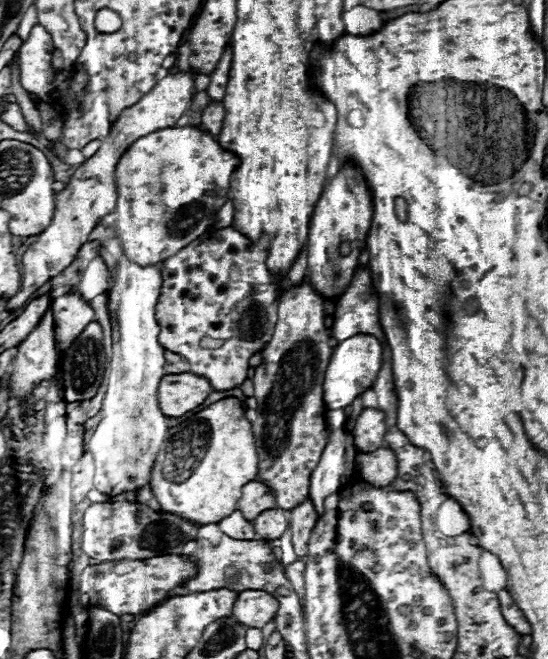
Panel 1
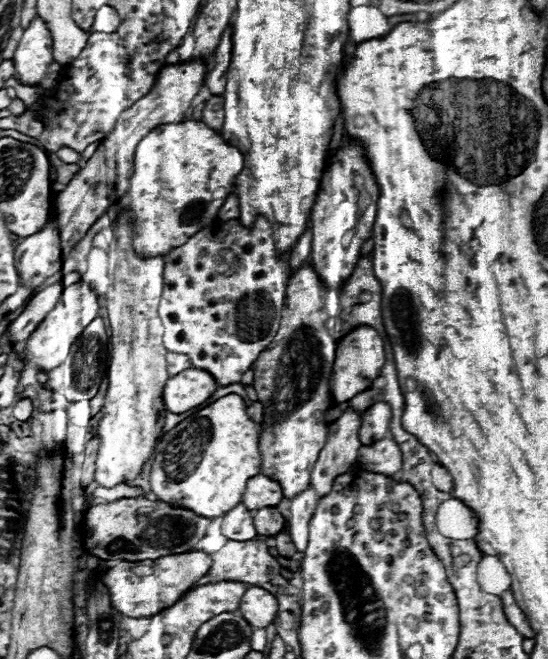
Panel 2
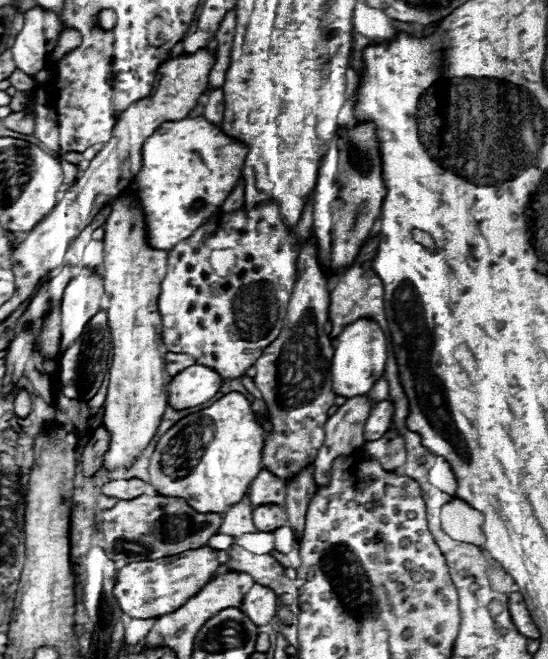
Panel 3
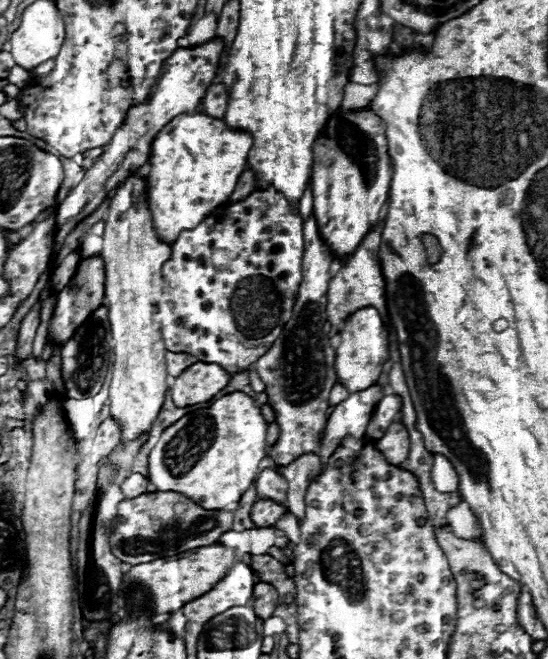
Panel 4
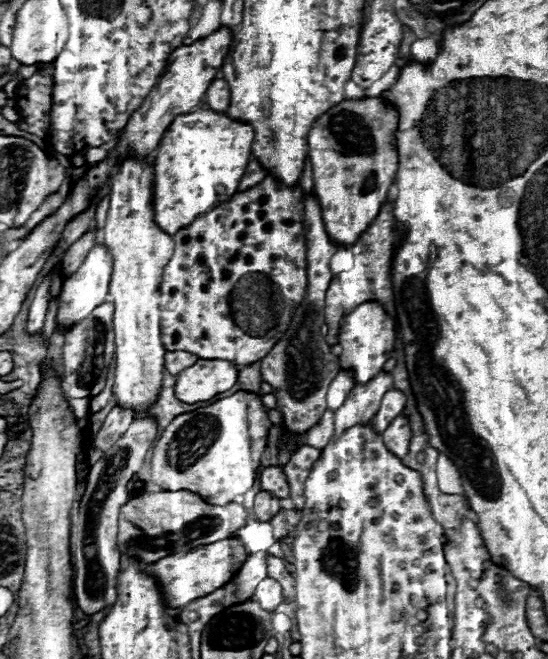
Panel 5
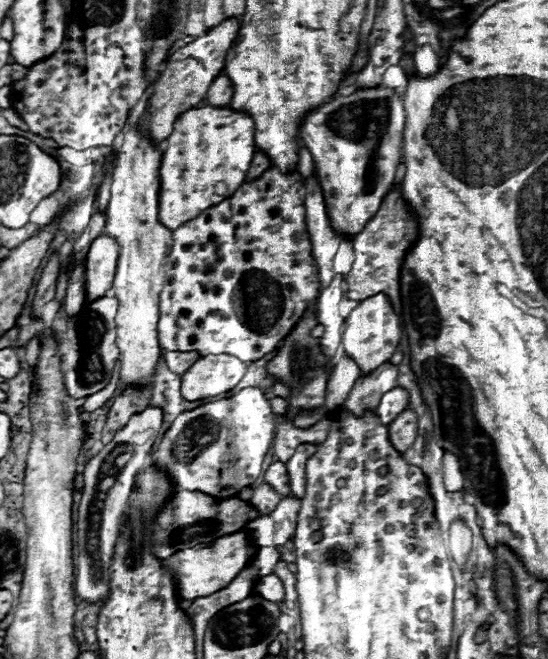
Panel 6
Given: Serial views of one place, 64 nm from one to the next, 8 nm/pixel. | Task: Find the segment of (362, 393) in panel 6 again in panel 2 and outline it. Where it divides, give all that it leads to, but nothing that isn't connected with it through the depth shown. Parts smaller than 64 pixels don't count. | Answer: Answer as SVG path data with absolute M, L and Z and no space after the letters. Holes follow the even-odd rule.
M346 408L346 410L342 412L342 416L328 428L328 430L330 430L330 432L328 432L328 442L326 442L324 450L320 450L318 462L314 464L312 476L310 476L310 484L312 484L312 488L316 490L318 498L322 498L324 494L328 494L328 492L332 490L336 476L344 472L344 466L346 466L344 460L348 460L348 464L352 464L352 452L350 452L350 450L352 450L352 448L358 448L358 446L352 446L352 444L348 444L348 442L360 442L360 440L358 440L360 416L362 416L360 412L354 412L352 408Z

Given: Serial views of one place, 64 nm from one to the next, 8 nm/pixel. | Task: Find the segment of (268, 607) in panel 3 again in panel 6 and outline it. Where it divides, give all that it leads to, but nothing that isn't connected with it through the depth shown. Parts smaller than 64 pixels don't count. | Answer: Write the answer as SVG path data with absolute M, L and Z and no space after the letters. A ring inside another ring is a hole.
M274 574L264 576L258 584L256 584L256 594L260 594L264 600L268 602L282 602L284 600L284 584L280 582L280 578L276 578Z

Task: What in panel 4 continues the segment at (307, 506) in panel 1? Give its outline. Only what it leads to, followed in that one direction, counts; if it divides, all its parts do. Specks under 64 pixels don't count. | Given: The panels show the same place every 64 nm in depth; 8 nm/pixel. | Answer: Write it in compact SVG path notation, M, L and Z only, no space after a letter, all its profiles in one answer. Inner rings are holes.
M304 454L298 460L294 460L288 468L282 470L282 476L288 482L288 496L286 496L286 512L292 514L298 522L304 520L304 500L306 500L306 490L316 478L320 470L320 458L318 454Z

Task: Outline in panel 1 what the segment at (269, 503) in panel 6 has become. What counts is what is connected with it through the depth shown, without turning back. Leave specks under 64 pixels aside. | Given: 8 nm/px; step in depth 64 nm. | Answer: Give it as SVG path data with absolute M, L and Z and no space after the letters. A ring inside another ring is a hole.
M272 508L272 510L264 510L262 514L258 514L258 518L254 520L254 530L258 534L258 538L268 538L268 540L278 540L284 530L288 528L288 520L284 518L284 512L280 508Z

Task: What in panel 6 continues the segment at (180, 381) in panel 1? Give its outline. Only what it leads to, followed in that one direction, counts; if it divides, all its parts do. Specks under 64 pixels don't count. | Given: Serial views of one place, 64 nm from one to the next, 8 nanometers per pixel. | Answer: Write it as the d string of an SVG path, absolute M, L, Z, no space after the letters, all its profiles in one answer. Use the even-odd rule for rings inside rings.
M204 356L182 374L180 392L188 400L204 400L232 390L246 374L248 364L234 356Z

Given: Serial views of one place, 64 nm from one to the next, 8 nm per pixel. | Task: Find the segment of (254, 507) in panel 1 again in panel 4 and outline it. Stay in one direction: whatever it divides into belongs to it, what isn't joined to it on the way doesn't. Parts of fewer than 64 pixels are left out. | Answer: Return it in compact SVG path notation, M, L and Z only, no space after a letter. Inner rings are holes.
M262 470L254 482L256 498L272 498L274 502L286 502L286 480L276 470Z

